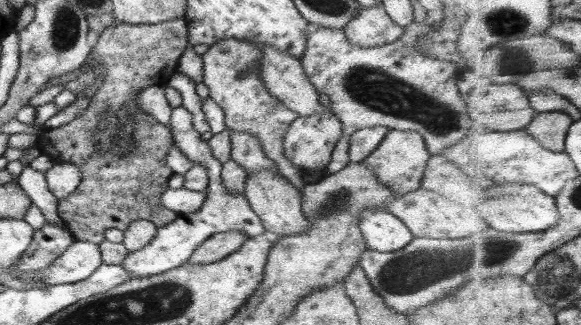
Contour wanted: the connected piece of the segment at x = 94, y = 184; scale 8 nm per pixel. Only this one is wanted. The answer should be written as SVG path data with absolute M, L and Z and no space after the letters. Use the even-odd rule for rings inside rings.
M183 18L156 24L115 22L103 30L83 67L47 83L46 89L55 91L58 86L74 80L85 70L91 70L95 75L96 69L104 71L103 83L99 89L96 89L91 103L83 113L78 113L79 117L65 125L41 130L37 141L37 146L43 155L49 156L55 164L72 163L81 170L82 178L77 189L69 196L58 199L59 217L76 241L100 244L104 240L105 230L115 228L123 232L136 219L147 219L161 227L180 216L161 204L161 197L168 188L169 178L174 174L166 162L169 150L174 146L171 130L168 126L159 123L152 115L145 113L138 106L136 95L149 86L167 85L187 45L188 27Z

